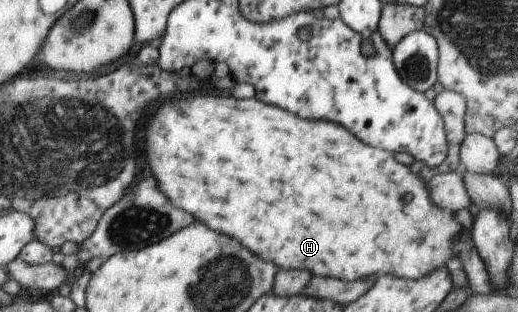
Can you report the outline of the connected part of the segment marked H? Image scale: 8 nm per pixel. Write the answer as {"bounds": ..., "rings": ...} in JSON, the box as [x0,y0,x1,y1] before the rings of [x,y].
{"bounds":[145,93,457,279],"rings":[[[195,93],[193,101],[189,97],[181,97],[181,101],[169,101],[169,105],[161,105],[157,113],[153,113],[153,121],[145,127],[145,163],[149,165],[153,177],[157,177],[157,185],[169,193],[169,201],[191,213],[195,219],[203,221],[209,229],[235,237],[251,249],[253,253],[261,253],[260,259],[275,264],[279,269],[307,269],[312,276],[337,277],[337,279],[363,279],[379,273],[393,273],[393,275],[405,275],[405,279],[419,279],[425,273],[433,271],[431,267],[441,267],[447,263],[447,259],[453,255],[451,239],[457,233],[457,223],[451,211],[441,211],[431,201],[429,185],[416,176],[410,167],[395,159],[394,153],[387,149],[380,149],[366,145],[357,137],[354,137],[345,127],[317,119],[307,121],[296,114],[280,109],[279,107],[265,104],[259,99],[235,97],[221,97],[221,95],[201,95]]]}

